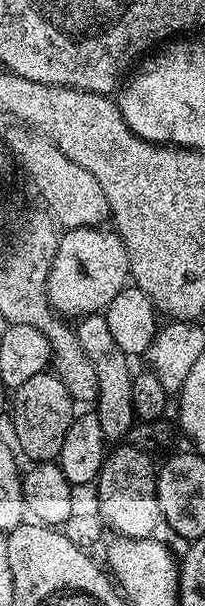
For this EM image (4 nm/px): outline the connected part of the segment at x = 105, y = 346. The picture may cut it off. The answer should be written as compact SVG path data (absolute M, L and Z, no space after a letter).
M92 314L82 317L74 325L73 331L77 342L81 342L81 350L85 350L85 358L89 358L89 362L93 362L93 370L97 373L99 399L95 401L93 410L101 422L101 434L108 442L122 441L137 420L135 407L132 404L132 361L123 353L121 346L117 346L117 342L113 342L113 334L109 331L106 315Z

